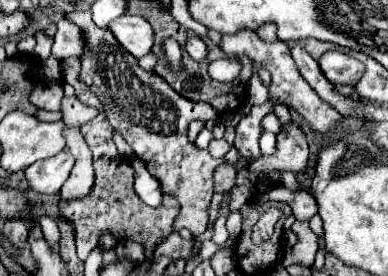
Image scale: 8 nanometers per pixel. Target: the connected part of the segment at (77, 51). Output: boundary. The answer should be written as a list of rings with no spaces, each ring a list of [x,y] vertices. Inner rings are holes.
[[[67,17],[57,21],[57,33],[55,33],[55,43],[53,43],[53,57],[63,61],[71,55],[81,57],[85,49],[85,33],[81,27],[77,27],[73,21]]]

